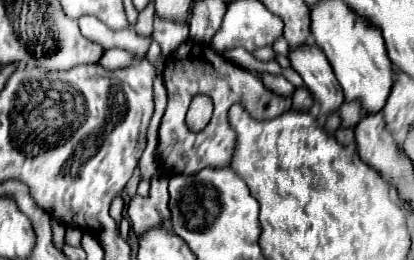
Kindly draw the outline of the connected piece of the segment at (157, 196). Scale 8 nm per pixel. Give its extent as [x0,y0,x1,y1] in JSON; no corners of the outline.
[128,175,170,237]

